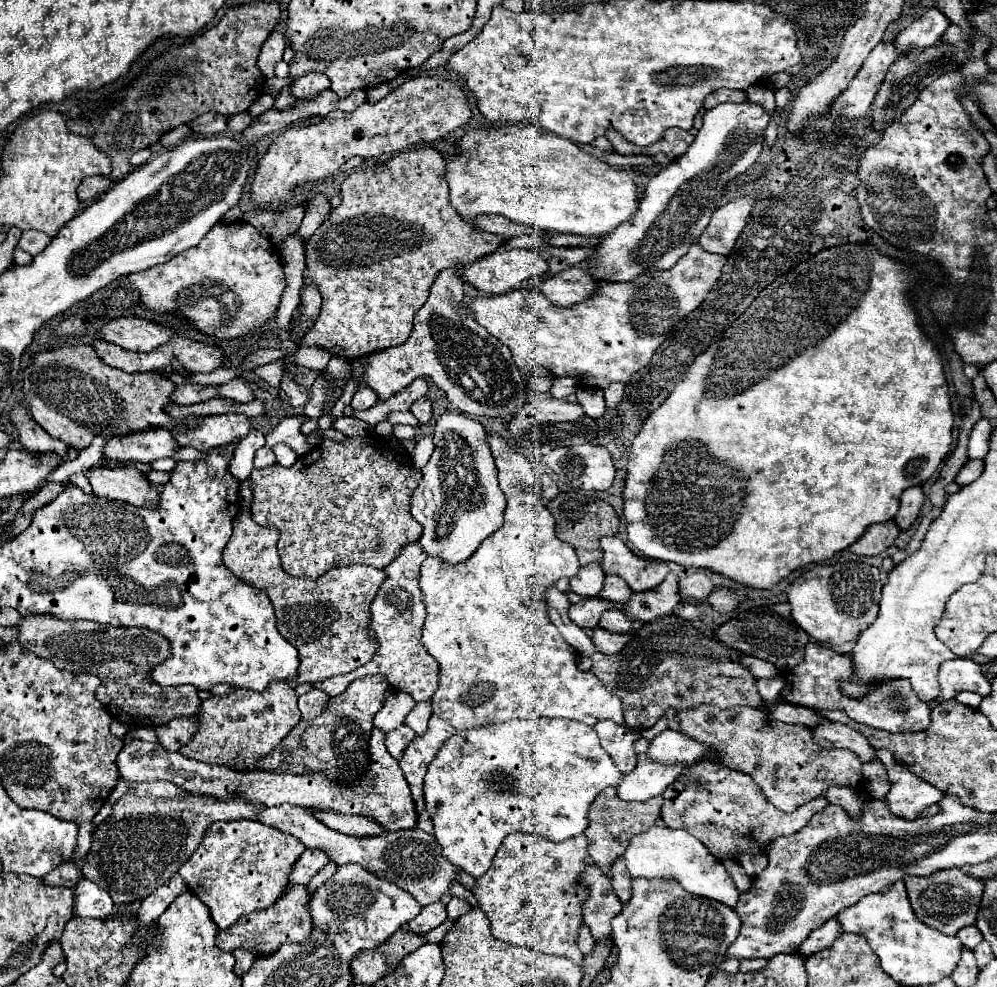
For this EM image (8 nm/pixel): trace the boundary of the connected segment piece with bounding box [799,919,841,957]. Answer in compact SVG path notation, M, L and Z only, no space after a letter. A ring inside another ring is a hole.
M831 919L827 923L823 923L819 929L815 929L811 933L811 937L807 937L807 941L803 941L799 953L805 955L805 957L809 957L809 955L825 949L827 945L831 945L839 937L839 933L841 933L839 921L837 919Z

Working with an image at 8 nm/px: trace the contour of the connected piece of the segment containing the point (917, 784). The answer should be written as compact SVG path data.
M889 773L891 791L885 797L891 813L903 819L915 819L917 813L927 809L933 803L939 803L943 793L931 783L915 775L895 775Z

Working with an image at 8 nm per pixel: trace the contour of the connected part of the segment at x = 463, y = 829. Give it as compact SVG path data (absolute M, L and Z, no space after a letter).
M515 719L455 733L427 769L425 803L435 823L435 837L445 849L445 859L469 875L481 877L491 867L501 841L511 833L537 833L551 841L581 835L589 825L587 811L593 799L605 787L617 787L621 777L623 773L599 745L593 727L571 719Z

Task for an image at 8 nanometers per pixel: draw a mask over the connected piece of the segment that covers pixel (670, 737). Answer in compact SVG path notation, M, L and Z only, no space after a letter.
M665 729L661 735L657 735L651 741L647 753L661 763L691 765L691 763L701 761L709 753L709 747L693 741L691 737L687 737L683 733L675 733L671 729Z

